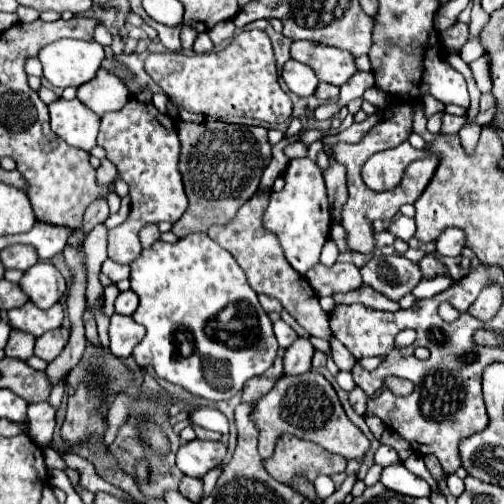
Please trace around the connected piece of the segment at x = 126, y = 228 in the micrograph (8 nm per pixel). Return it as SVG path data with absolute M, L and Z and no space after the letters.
M138 93L118 113L102 117L98 145L106 149L106 157L118 167L118 175L130 185L130 215L122 225L108 233L108 257L116 263L130 265L134 261L132 257L140 255L140 249L136 249L136 243L140 243L138 231L148 223L176 223L188 207L182 175L178 171L180 143L176 125L170 115L160 113L152 105L152 93Z

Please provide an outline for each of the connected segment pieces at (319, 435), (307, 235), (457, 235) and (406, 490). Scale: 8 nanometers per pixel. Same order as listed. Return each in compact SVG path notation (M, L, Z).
M310 369L298 377L288 377L288 375L280 377L278 383L264 395L264 399L260 399L256 403L256 411L254 411L252 419L256 419L256 427L260 431L258 447L260 447L260 455L264 459L268 459L274 453L276 441L284 433L290 433L298 439L318 443L326 451L342 455L344 459L360 459L368 451L368 439L346 417L332 385L324 379L324 375L320 375L314 369Z
M308 157L292 159L284 171L284 181L286 181L284 189L280 193L270 195L270 203L264 211L262 225L266 231L278 237L286 261L300 275L304 275L310 267L314 267L320 261L320 251L330 235L332 215L326 197L326 185L322 179L322 171Z
M446 229L444 235L436 241L436 251L442 257L456 257L464 249L464 231L458 229Z
M392 463L384 467L380 473L380 483L400 495L412 495L412 497L430 495L430 485L424 479L410 473L402 463Z

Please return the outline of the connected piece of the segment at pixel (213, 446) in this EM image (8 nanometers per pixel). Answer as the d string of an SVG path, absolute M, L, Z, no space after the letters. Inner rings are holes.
M194 439L184 443L176 453L176 465L192 477L202 477L210 469L218 467L226 455L226 443Z

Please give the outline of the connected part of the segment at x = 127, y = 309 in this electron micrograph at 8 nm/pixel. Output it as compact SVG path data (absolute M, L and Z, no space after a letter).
M122 291L116 297L116 313L120 315L132 315L138 309L138 295L134 291Z

